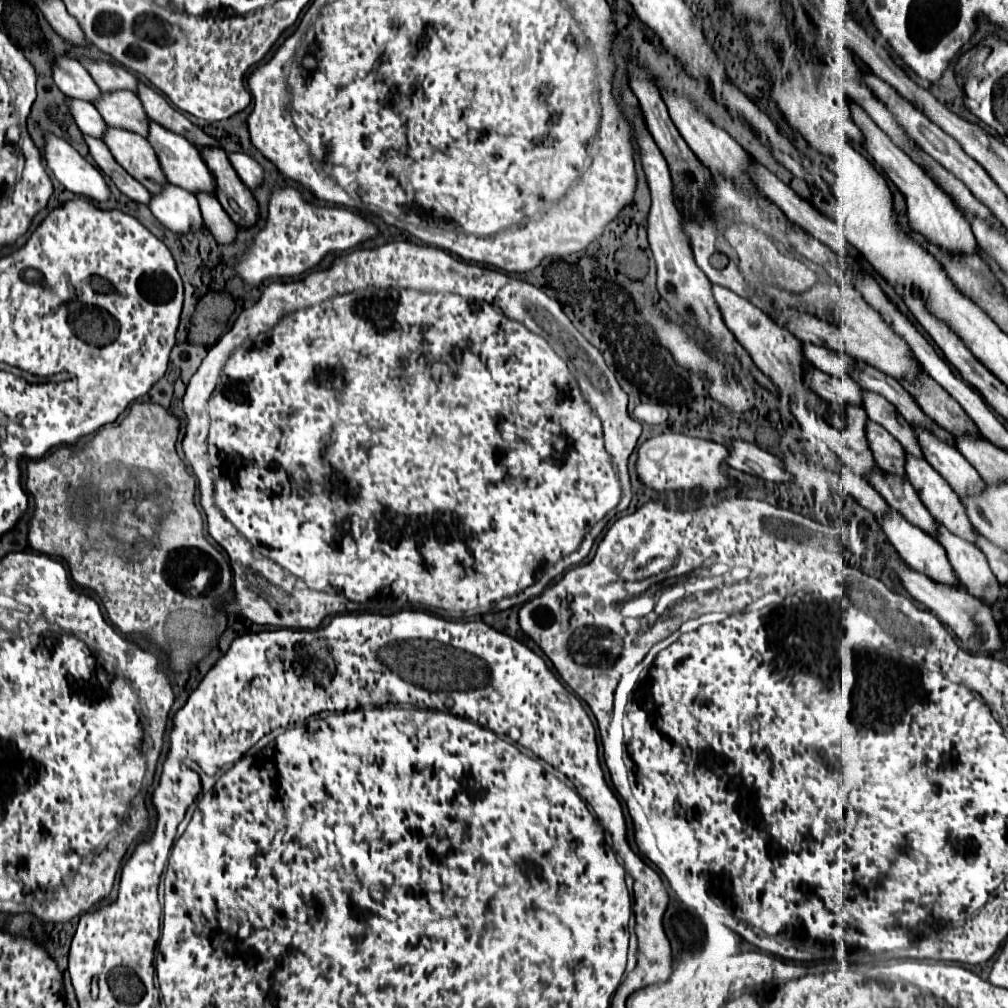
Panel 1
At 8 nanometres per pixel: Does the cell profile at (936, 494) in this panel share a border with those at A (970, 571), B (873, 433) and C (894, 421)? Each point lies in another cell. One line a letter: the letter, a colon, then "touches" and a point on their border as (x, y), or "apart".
A: touches (954, 533)
B: touches (904, 464)
C: touches (912, 454)

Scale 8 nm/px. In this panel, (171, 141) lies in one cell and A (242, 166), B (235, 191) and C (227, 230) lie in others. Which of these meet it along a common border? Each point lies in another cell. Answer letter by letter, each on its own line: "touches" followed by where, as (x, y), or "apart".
A: apart
B: touches (207, 167)
C: touches (204, 191)

